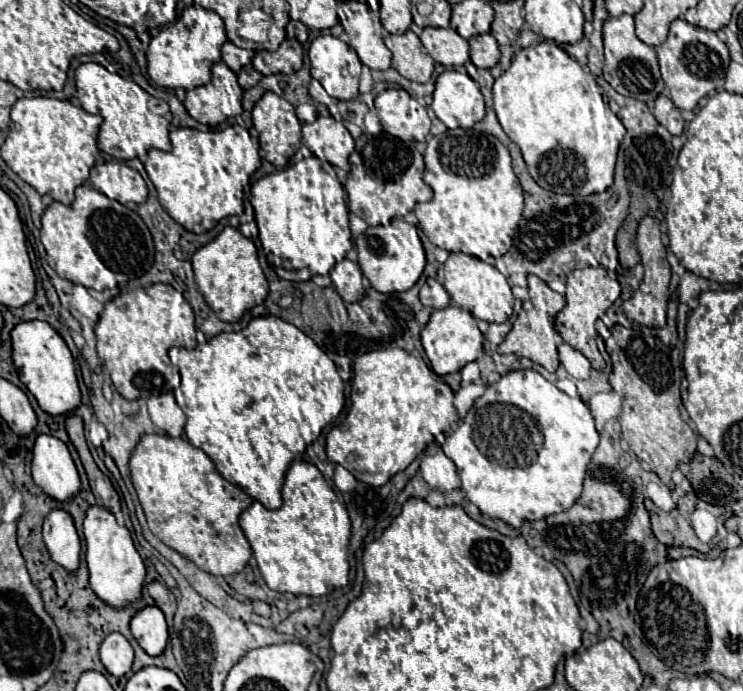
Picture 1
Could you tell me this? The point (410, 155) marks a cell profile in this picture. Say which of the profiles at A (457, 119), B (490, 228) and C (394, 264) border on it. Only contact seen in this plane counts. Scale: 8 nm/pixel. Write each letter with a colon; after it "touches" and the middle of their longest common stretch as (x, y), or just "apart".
A: apart
B: touches (426, 183)
C: touches (387, 223)

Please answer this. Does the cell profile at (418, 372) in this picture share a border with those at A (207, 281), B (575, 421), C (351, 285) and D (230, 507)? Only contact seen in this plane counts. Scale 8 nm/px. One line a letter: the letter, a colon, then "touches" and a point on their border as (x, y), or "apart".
A: apart
B: touches (449, 431)
C: apart
D: apart

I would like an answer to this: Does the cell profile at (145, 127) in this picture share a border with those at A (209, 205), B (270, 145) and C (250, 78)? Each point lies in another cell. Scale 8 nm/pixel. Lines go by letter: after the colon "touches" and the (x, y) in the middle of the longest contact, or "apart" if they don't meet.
A: touches (159, 148)
B: apart
C: apart

